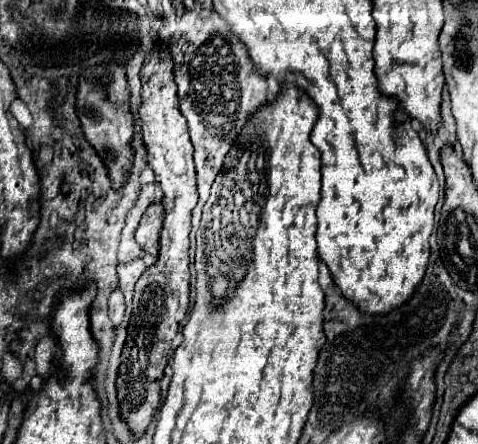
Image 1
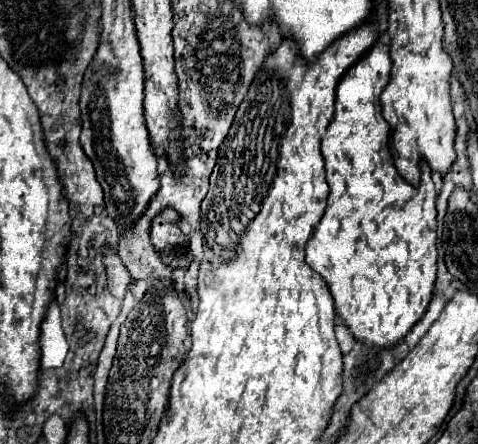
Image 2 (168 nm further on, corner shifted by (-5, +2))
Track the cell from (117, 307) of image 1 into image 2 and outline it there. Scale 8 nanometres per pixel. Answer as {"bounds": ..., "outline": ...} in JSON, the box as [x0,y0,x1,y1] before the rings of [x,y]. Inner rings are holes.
{"bounds":[103,250,131,300],"outline":[[[107,250],[103,262],[105,262],[105,266],[107,266],[107,278],[109,278],[107,288],[109,288],[109,292],[111,292],[115,298],[123,300],[123,296],[125,296],[125,292],[127,292],[127,286],[129,286],[129,282],[131,282],[131,276],[129,276],[127,268],[121,264],[119,256],[117,256],[113,250]]]}

